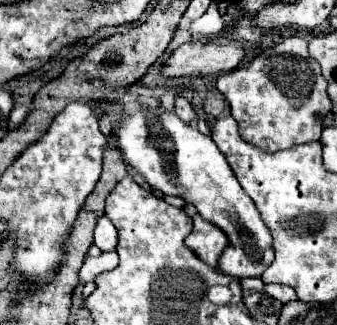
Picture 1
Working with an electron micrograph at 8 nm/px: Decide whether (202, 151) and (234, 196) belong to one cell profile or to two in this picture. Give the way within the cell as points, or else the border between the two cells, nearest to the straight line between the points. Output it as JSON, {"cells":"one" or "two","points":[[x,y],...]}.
{"cells":"one","points":[[213,173]]}

